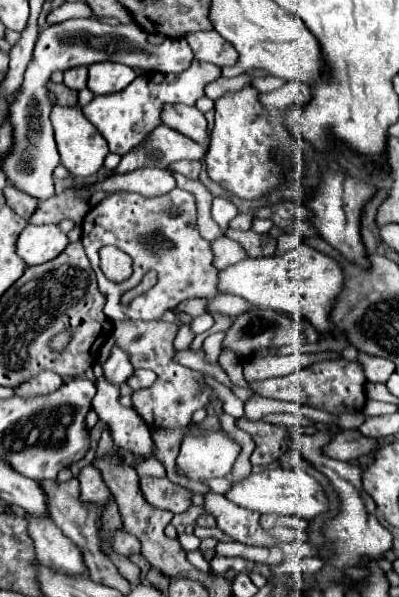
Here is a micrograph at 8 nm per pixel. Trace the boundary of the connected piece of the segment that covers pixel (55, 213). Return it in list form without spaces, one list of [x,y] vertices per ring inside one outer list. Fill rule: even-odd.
[[[65,189],[61,195],[53,195],[51,199],[41,201],[31,223],[49,225],[49,223],[59,223],[63,219],[81,223],[87,211],[89,211],[89,205],[85,197],[79,197],[73,189]]]

